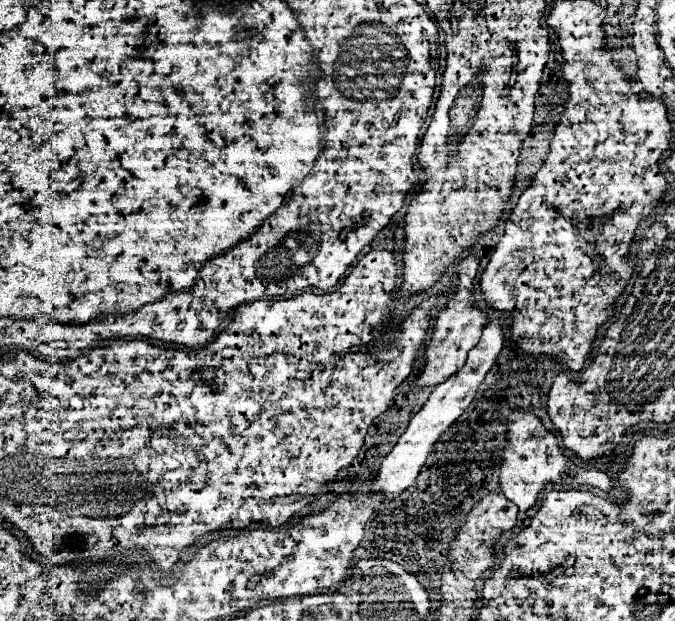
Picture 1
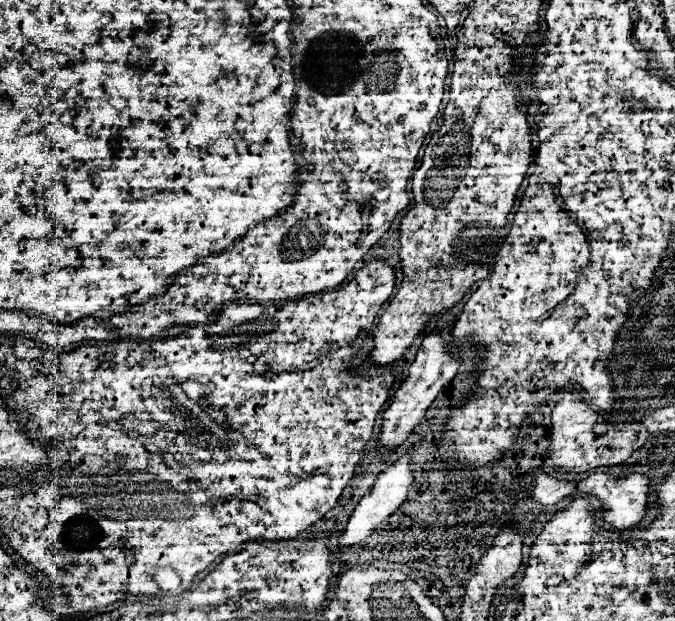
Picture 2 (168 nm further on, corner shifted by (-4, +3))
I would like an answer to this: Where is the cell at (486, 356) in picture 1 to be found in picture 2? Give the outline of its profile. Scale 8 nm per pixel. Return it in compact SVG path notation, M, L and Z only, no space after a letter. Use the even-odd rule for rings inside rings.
M404 453L394 465L390 465L386 471L378 473L374 485L372 485L372 487L368 489L368 493L360 499L360 503L358 503L358 507L354 509L354 513L352 513L352 517L350 517L350 521L348 521L348 525L346 525L346 529L342 531L342 535L340 535L340 539L338 539L338 547L362 545L364 539L366 539L372 531L376 531L376 529L382 525L382 521L384 521L386 517L390 517L390 515L406 501L408 487L410 487L412 479L414 479L408 459L410 459L410 453Z

